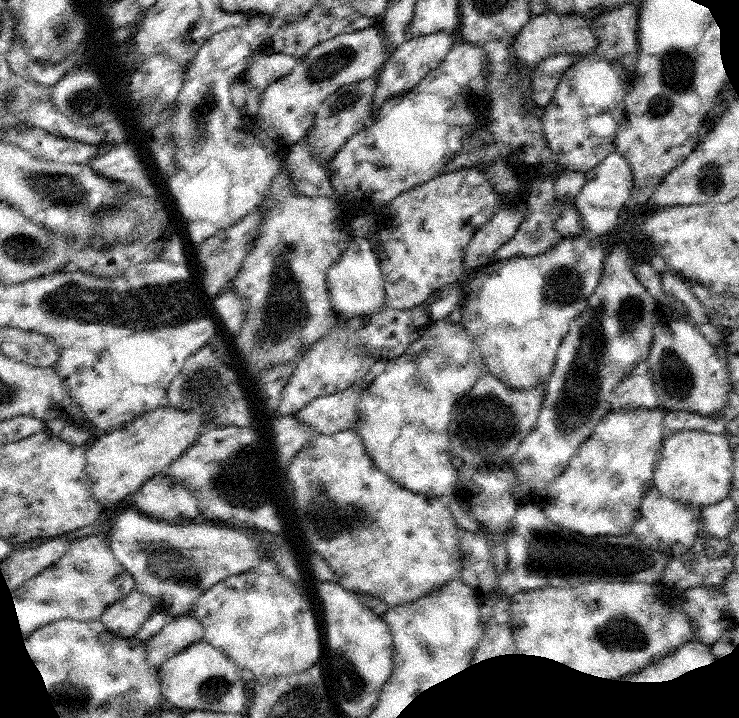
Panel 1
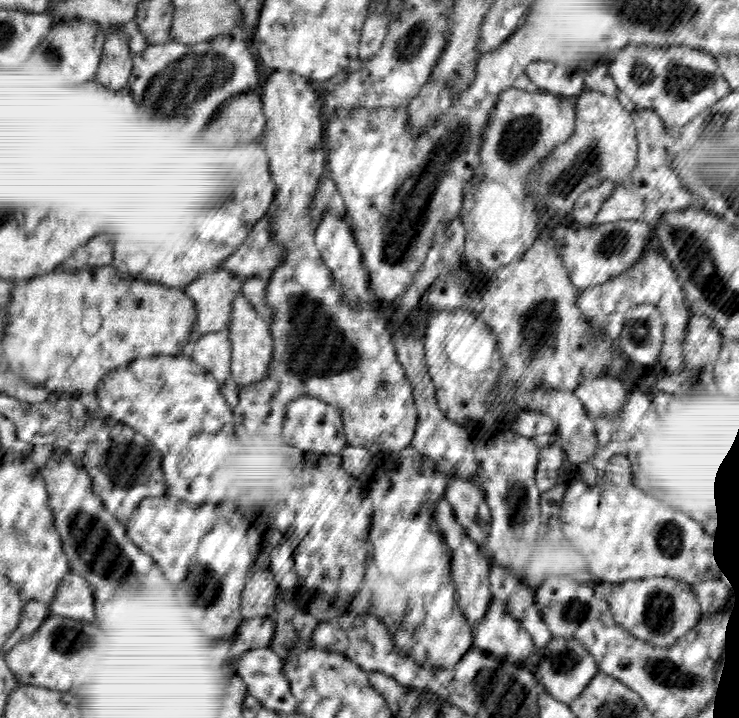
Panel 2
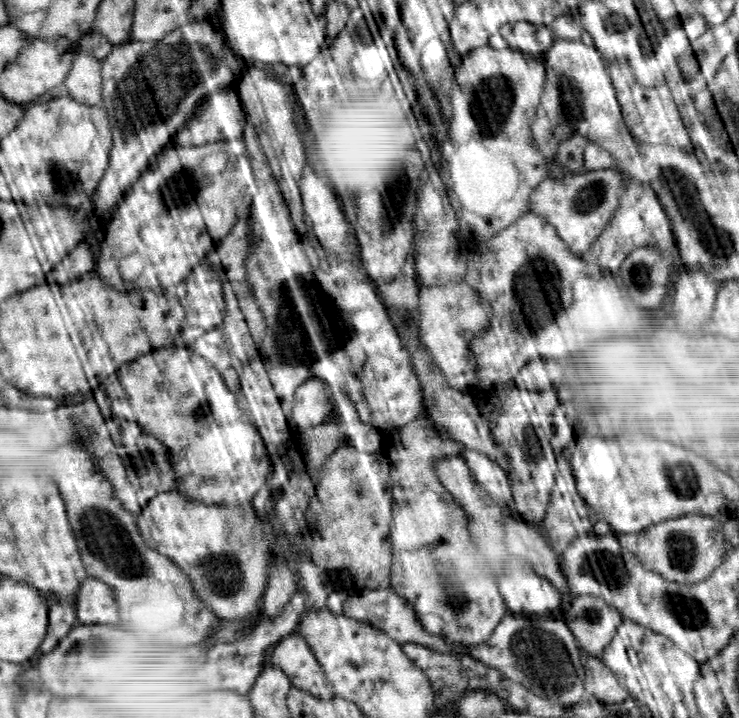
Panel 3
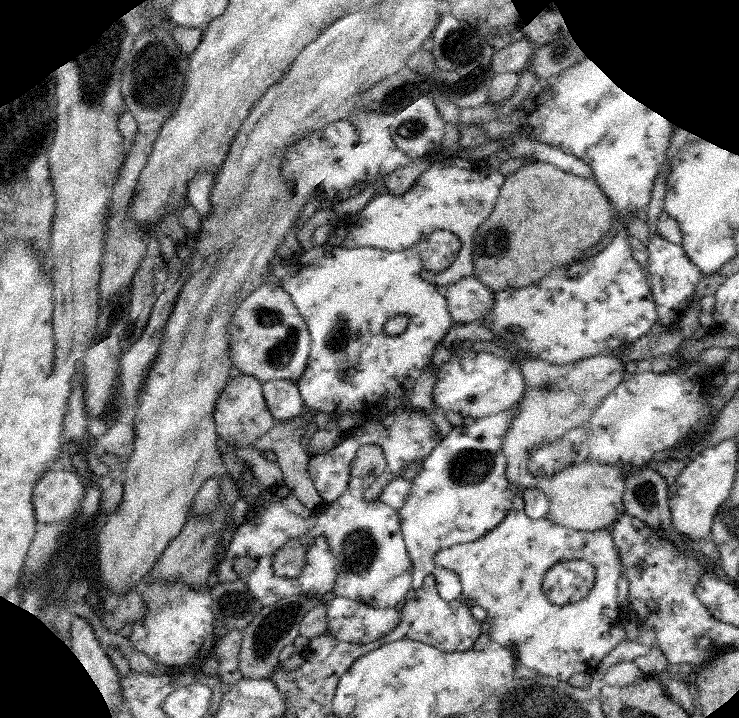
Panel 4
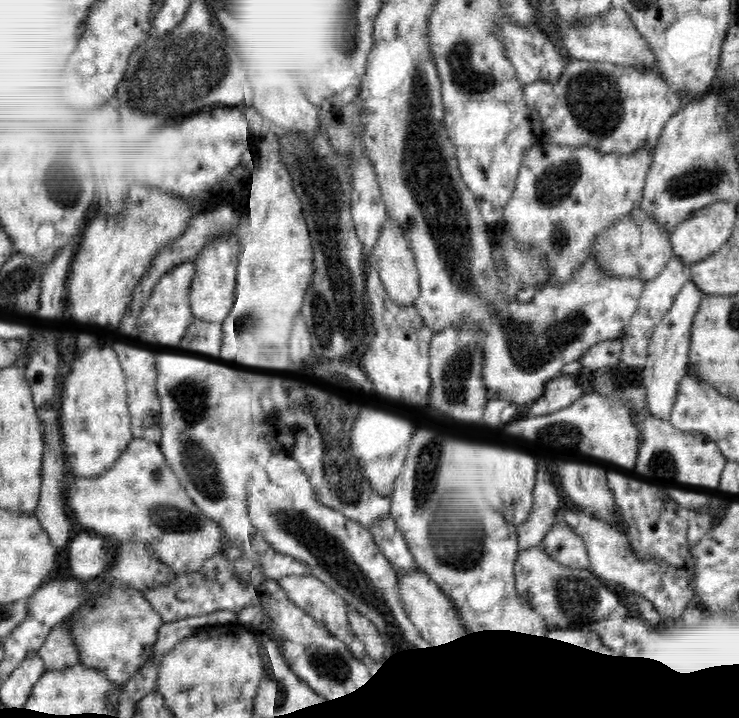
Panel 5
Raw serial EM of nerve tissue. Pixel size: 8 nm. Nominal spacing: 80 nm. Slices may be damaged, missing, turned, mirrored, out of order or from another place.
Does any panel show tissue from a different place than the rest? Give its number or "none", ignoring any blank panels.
4

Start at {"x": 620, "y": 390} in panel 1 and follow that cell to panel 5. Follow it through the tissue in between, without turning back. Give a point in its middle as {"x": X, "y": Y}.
{"x": 87, "y": 552}

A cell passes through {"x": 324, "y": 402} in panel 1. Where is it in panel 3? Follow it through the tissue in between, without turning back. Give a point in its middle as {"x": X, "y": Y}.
{"x": 212, "y": 345}

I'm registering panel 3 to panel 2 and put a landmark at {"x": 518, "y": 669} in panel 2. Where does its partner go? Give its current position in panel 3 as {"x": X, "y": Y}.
{"x": 552, "y": 624}

